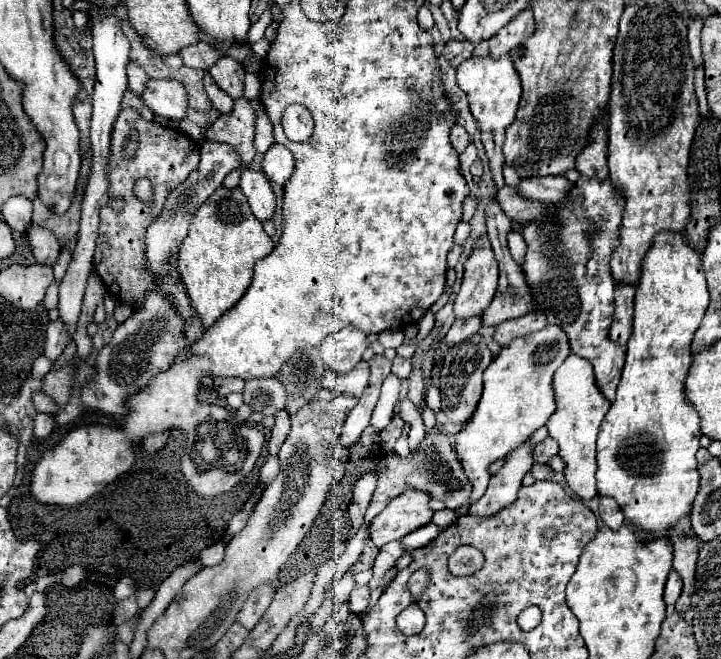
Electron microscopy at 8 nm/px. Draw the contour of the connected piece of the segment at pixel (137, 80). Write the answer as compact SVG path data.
M130 60L130 64L128 64L128 80L130 80L130 90L136 92L136 94L142 94L144 84L148 80L148 74L134 60Z

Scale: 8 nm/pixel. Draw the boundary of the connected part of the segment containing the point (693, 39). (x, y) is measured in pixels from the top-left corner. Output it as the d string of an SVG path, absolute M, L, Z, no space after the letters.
M692 18L688 26L688 44L690 44L690 54L696 66L702 66L702 52L700 52L700 32L702 32L704 20L702 18Z

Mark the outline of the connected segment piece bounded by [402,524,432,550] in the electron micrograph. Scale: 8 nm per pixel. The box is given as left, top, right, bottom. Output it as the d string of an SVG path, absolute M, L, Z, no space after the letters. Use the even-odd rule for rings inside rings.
M430 524L424 526L422 530L414 530L414 534L408 534L406 538L402 538L406 550L416 550L416 548L422 548L426 546L430 540Z

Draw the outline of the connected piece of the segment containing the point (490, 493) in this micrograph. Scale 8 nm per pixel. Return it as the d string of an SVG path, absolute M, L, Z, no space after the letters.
M524 442L522 446L518 446L518 450L510 450L504 458L504 466L490 478L486 494L470 506L468 514L490 516L502 510L504 506L512 504L518 496L524 474L534 464L532 452L534 448L530 442Z

